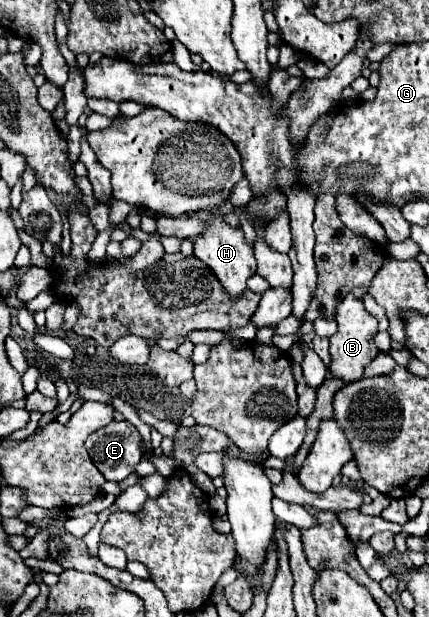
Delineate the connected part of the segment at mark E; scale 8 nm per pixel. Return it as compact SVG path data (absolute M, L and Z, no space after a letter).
M112 421L88 435L84 445L98 471L116 483L124 481L142 459L140 433L128 421Z

